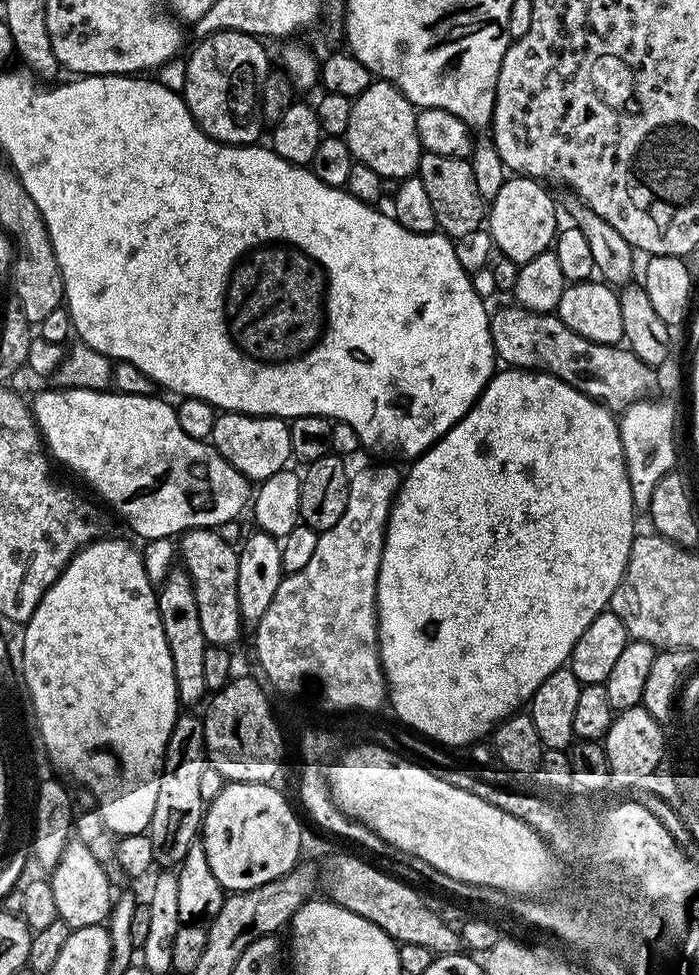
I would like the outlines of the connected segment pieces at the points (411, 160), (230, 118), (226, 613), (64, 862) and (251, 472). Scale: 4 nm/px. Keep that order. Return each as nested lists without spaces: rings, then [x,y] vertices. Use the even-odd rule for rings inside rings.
[[[373,79],[372,85],[352,100],[350,126],[346,126],[344,140],[350,146],[353,161],[370,166],[380,177],[400,181],[420,171],[422,149],[416,125],[417,105],[411,104],[397,84],[389,80]]]
[[[213,32],[199,41],[200,44],[186,56],[185,86],[182,91],[186,106],[198,122],[198,126],[210,138],[223,144],[256,144],[260,131],[266,128],[262,101],[260,101],[260,85],[270,71],[268,52],[261,41],[245,32]]]
[[[194,528],[179,537],[182,567],[194,586],[194,598],[198,598],[198,622],[202,622],[202,634],[213,648],[231,649],[245,631],[238,610],[238,552],[233,545],[222,542],[219,531],[211,528]]]
[[[69,839],[58,866],[51,871],[50,879],[60,919],[66,921],[72,929],[107,921],[114,903],[114,882],[108,876],[107,867],[94,854],[90,854],[82,841]]]
[[[221,411],[214,422],[210,443],[249,482],[259,482],[289,467],[292,451],[288,425],[289,421],[279,416],[249,416],[246,412]]]

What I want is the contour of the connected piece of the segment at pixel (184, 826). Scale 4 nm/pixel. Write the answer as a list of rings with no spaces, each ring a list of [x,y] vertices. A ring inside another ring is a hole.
[[[181,711],[170,730],[160,770],[158,798],[154,802],[154,814],[146,833],[154,846],[154,861],[164,870],[175,869],[183,862],[186,850],[197,843],[204,826],[206,804],[201,797],[200,783],[202,772],[209,765],[208,751],[203,719],[192,712],[195,711]]]

